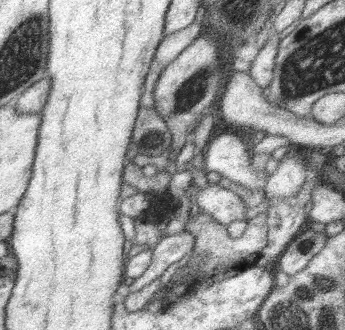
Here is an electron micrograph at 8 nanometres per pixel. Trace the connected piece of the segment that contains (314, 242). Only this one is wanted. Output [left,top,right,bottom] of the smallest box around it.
[278,229,328,277]

